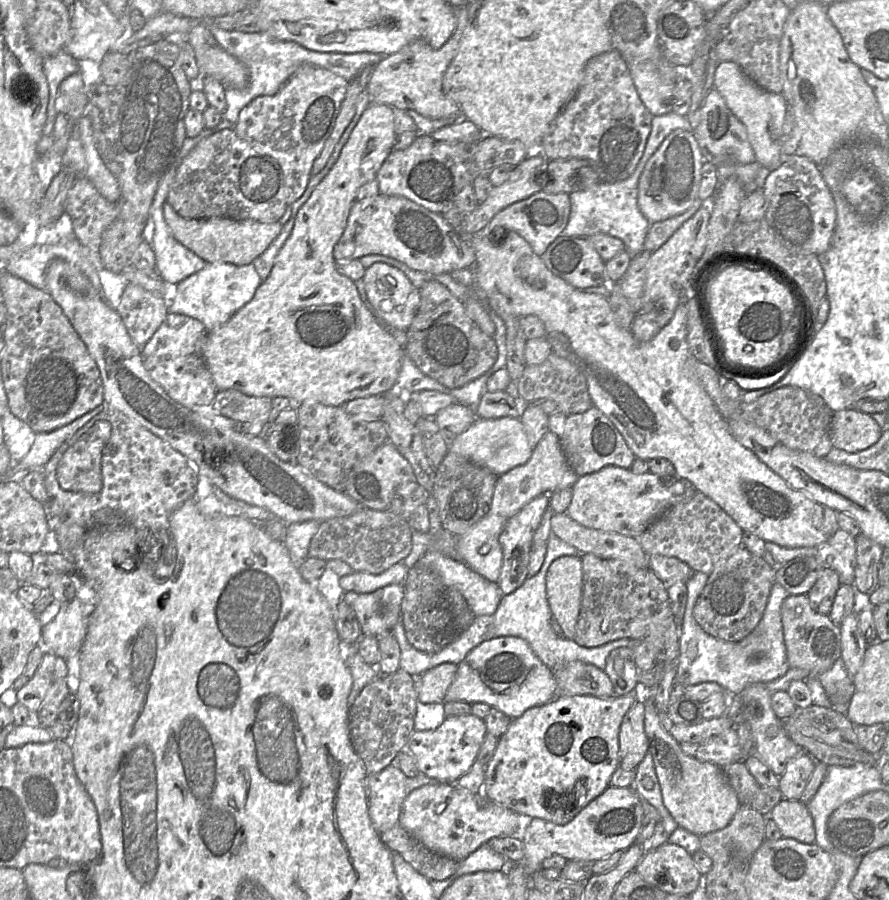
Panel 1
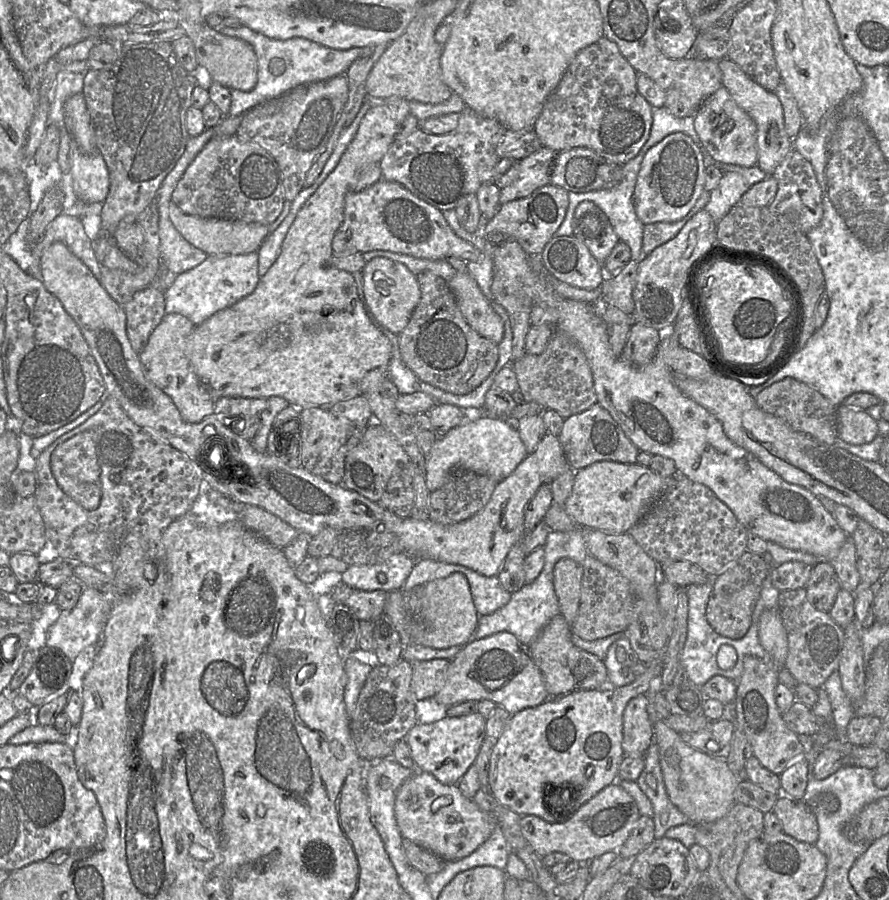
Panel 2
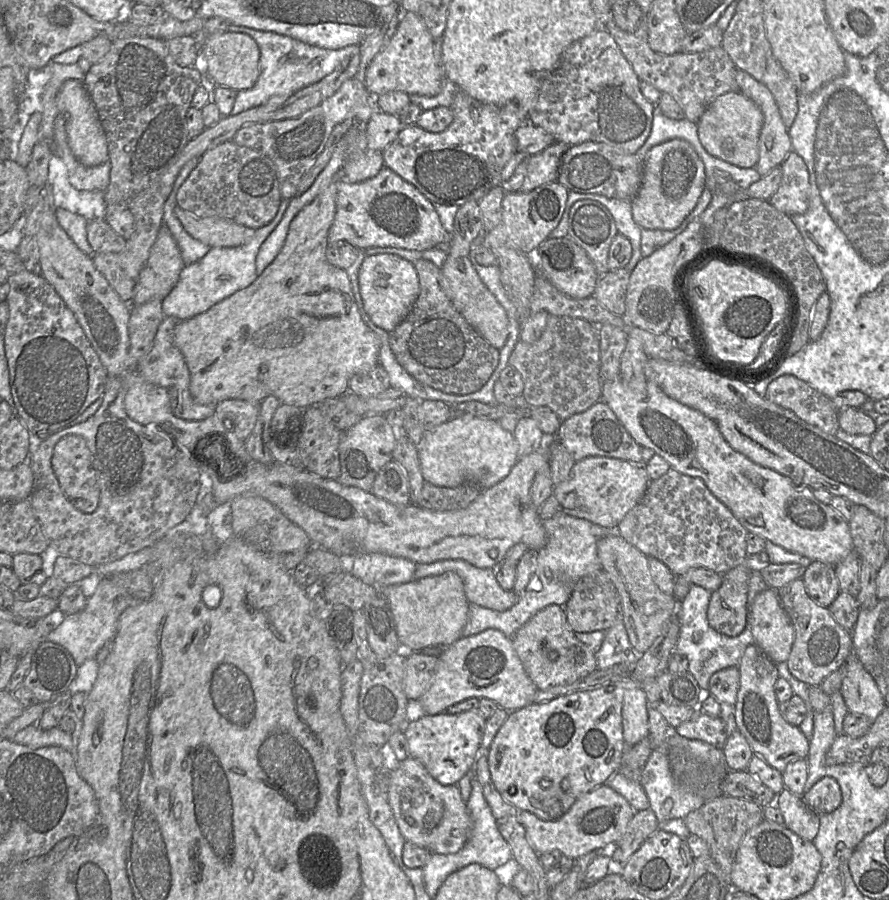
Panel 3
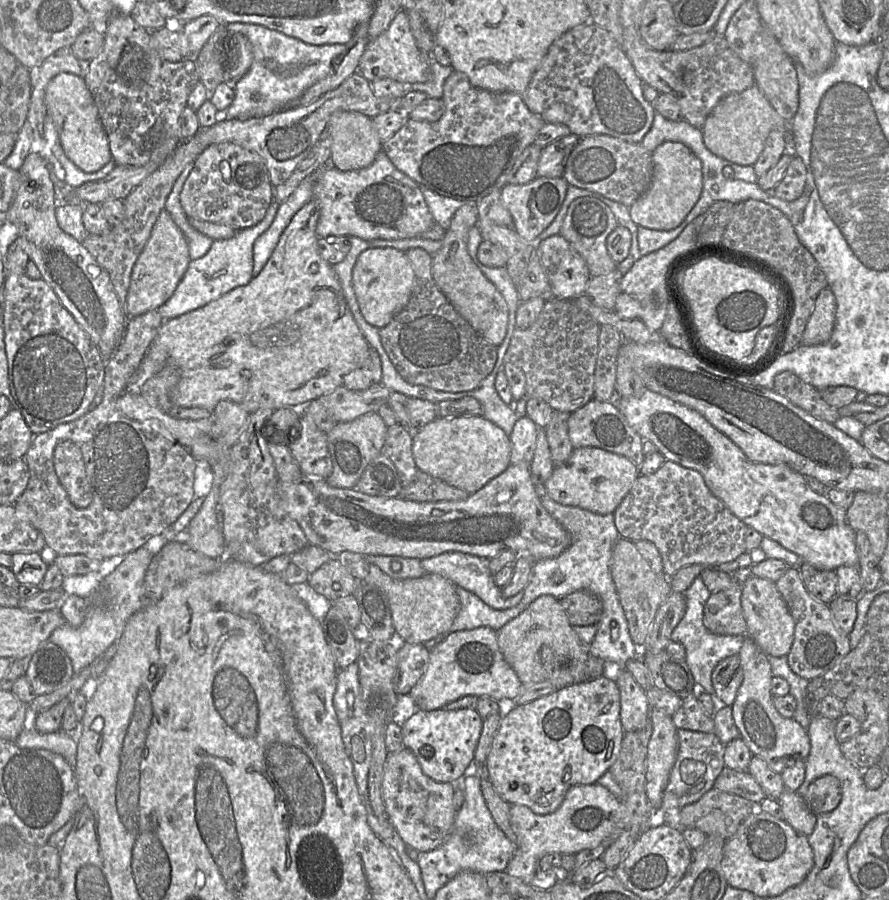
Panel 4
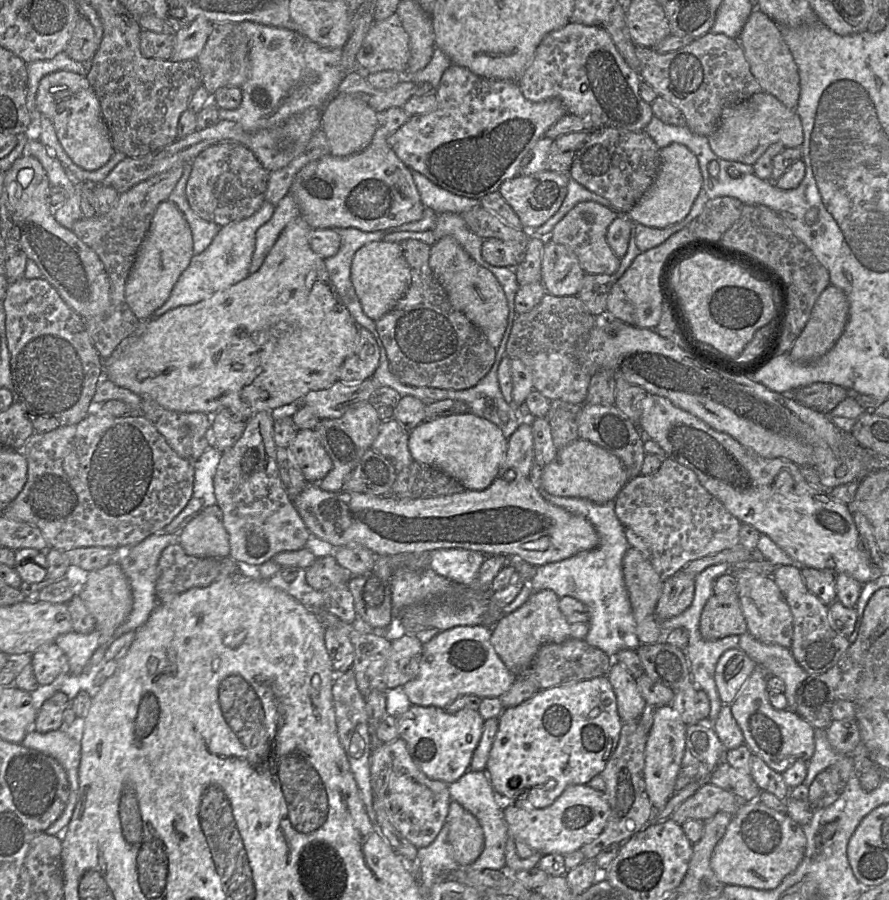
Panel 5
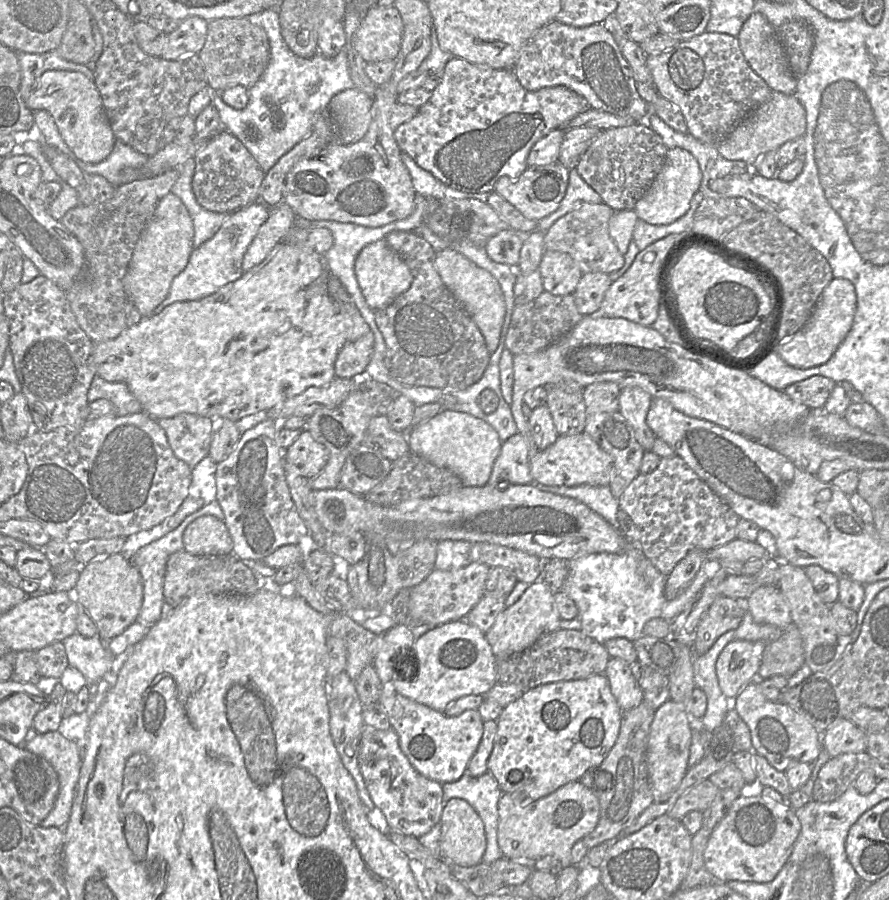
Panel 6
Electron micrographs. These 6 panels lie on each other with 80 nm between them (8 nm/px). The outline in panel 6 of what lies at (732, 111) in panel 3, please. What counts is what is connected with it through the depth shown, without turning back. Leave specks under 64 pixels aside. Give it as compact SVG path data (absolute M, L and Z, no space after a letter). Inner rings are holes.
M772 93L770 99L759 106L718 145L717 150L727 160L740 160L755 165L767 152L777 151L787 141L806 133L806 112L795 95Z

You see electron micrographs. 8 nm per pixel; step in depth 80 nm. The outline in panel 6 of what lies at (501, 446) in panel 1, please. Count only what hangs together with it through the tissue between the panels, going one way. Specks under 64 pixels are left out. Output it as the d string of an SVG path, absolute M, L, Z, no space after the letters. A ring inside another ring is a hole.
M442 410L436 416L414 427L408 436L410 451L431 464L455 473L465 487L487 484L502 441L487 422L471 414Z

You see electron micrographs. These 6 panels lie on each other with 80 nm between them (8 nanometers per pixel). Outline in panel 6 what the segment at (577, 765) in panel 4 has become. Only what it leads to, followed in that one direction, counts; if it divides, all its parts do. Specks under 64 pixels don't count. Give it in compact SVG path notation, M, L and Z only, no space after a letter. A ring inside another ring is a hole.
M604 674L527 690L505 706L496 720L497 731L488 759L488 772L495 778L502 793L523 791L532 801L536 801L567 783L577 782L587 770L598 769L616 742L621 713Z

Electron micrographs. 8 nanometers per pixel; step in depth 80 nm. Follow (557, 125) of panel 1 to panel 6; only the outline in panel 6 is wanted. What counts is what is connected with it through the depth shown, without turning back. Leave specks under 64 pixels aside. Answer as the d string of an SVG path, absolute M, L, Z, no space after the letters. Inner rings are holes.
M551 21L540 28L523 46L514 66L520 84L528 91L538 91L546 87L565 86L586 99L590 109L601 110L625 118L633 118L637 123L645 123L650 113L650 104L638 94L633 71L606 23L596 23L586 27L573 27L558 21Z

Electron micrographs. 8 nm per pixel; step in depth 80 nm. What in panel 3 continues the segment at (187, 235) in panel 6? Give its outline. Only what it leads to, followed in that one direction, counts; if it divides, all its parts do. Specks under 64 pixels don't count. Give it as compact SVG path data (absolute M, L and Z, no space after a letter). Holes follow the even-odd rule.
M162 224L134 288L131 305L162 300L171 292L185 267L169 228Z

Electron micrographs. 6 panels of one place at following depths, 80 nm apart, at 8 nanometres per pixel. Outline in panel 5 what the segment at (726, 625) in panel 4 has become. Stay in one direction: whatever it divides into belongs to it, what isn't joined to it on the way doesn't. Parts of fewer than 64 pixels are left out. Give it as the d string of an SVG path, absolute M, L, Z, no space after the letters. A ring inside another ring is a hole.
M737 592L712 595L702 610L699 630L705 640L748 632Z

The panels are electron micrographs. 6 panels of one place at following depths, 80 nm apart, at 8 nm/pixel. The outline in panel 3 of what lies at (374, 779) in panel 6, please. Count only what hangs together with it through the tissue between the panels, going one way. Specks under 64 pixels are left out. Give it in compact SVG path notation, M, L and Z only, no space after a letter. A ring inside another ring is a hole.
M415 758L400 761L389 773L388 800L406 841L442 855L458 852L467 842L471 819L457 785L442 785Z

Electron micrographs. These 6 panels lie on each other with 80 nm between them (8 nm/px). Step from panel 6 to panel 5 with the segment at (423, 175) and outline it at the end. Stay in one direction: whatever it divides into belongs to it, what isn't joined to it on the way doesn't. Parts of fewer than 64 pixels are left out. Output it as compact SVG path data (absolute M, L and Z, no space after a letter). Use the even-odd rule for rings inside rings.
M410 170L424 207L428 207L436 215L441 213L462 214L480 206L480 199L470 199L454 195L433 184L417 171Z

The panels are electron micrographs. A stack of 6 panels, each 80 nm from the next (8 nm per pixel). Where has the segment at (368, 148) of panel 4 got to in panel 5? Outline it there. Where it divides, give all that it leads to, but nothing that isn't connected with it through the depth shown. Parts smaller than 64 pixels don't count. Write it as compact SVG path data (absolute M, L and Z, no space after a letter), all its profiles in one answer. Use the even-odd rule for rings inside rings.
M338 93L324 107L321 128L326 133L334 156L348 157L364 150L371 143L378 127L378 113L357 96Z

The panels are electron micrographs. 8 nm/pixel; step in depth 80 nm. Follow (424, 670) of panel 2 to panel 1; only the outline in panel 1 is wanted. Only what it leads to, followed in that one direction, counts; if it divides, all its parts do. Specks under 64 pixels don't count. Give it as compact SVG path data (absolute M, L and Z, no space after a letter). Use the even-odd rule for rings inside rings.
M442 663L420 675L416 683L418 701L423 704L444 703L457 668L455 664Z

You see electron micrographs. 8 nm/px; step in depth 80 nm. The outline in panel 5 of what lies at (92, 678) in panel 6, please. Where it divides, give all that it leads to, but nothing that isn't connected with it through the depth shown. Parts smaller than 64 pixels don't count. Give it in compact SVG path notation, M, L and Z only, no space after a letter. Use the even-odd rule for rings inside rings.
M96 629L89 634L70 631L58 636L54 643L66 654L70 673L76 675L82 673L95 651L104 644Z

